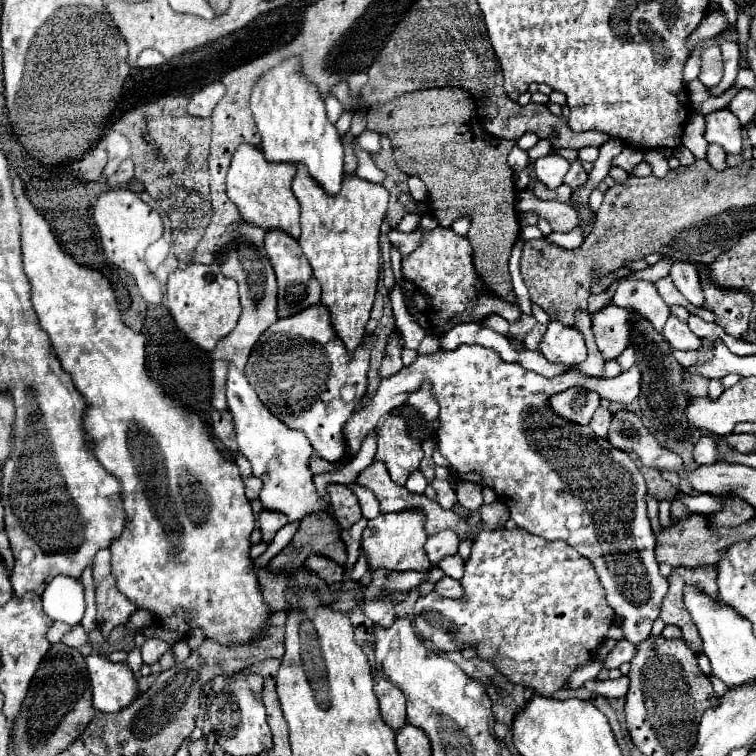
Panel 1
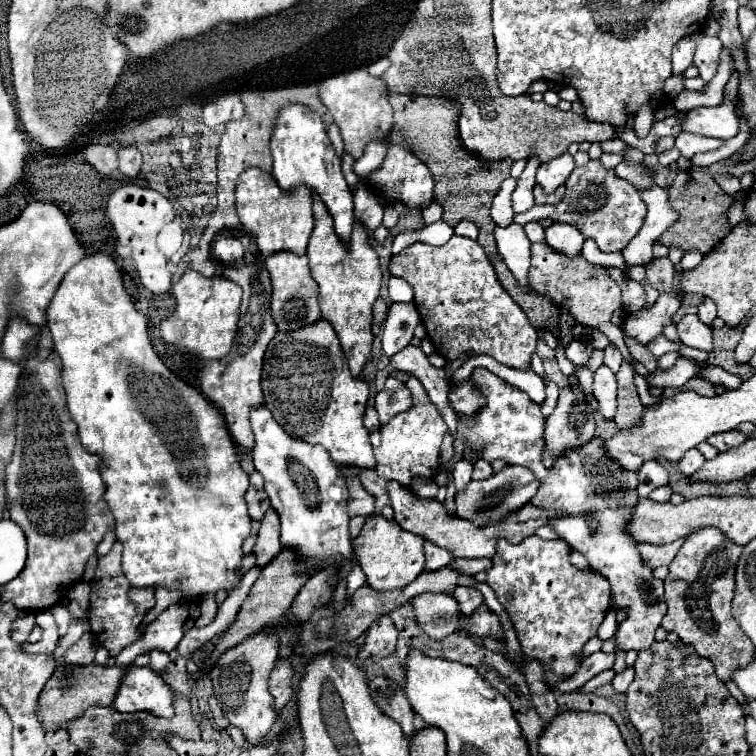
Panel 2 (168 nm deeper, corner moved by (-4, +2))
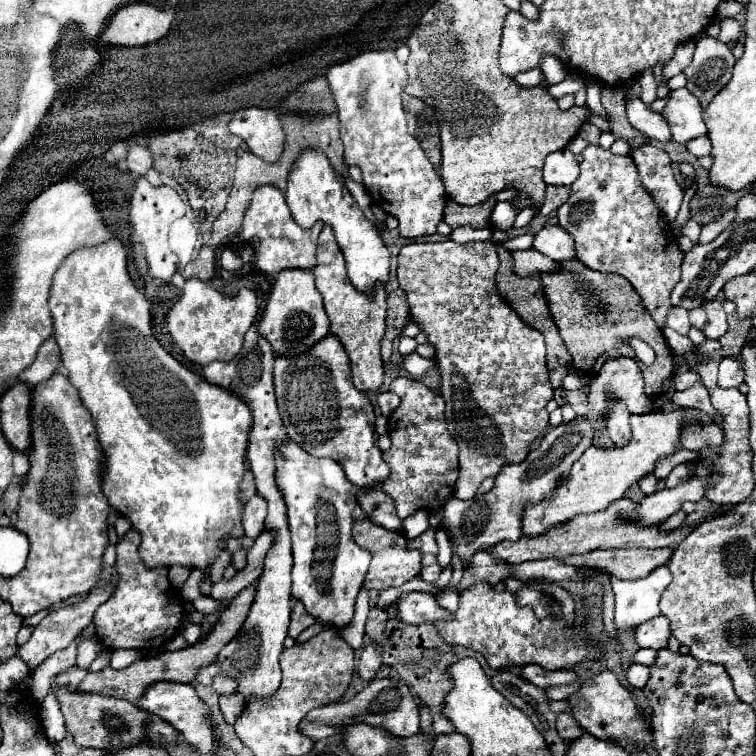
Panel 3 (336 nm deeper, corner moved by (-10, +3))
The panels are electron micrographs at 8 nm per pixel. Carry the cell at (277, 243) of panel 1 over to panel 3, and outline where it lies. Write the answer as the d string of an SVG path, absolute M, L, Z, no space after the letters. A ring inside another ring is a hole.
M291 268L277 274L277 282L273 284L273 292L267 298L267 308L259 324L259 334L271 342L275 354L299 354L329 334L327 314L323 310L321 294L315 288L311 270Z

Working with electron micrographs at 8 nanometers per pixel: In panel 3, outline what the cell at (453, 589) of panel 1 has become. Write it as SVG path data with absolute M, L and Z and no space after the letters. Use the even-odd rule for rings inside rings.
M559 712L559 714L557 714L557 732L559 732L559 736L561 736L563 740L569 742L573 736L579 736L583 730L581 730L581 726L577 724L577 720L575 720L571 714Z

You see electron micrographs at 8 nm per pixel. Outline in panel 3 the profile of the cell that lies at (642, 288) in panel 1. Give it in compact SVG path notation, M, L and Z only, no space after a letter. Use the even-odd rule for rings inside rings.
M545 226L537 232L535 238L535 250L539 250L541 254L553 258L555 262L567 262L567 260L577 260L577 252L573 244L573 236L569 236L569 232L565 232L563 228L555 226Z

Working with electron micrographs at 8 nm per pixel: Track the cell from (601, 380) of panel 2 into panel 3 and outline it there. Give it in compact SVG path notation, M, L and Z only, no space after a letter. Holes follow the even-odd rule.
M613 398L607 404L607 414L605 414L605 428L613 440L613 444L623 446L623 442L627 442L629 438L629 410L625 406L623 400Z

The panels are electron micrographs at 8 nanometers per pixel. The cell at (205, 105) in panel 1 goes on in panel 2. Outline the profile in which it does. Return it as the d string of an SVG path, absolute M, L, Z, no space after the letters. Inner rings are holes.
M231 93L231 95L223 95L211 103L207 103L203 107L203 121L209 127L217 127L217 125L225 125L229 121L237 121L245 115L245 105L241 103L239 95Z

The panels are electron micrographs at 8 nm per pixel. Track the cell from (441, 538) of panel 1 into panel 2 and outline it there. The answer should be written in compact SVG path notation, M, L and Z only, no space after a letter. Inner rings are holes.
M425 541L425 571L439 571L445 565L449 565L451 555L449 551L443 551L435 543Z

